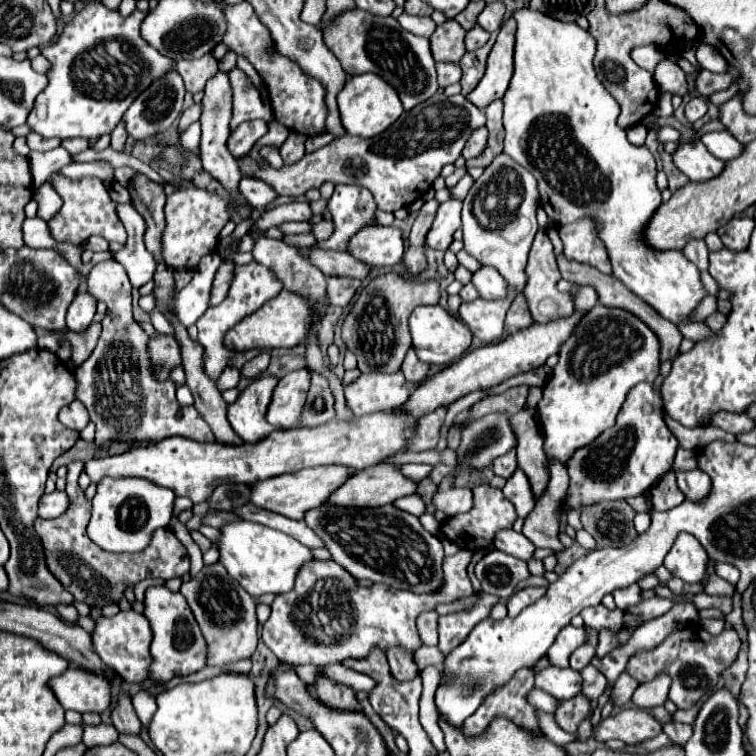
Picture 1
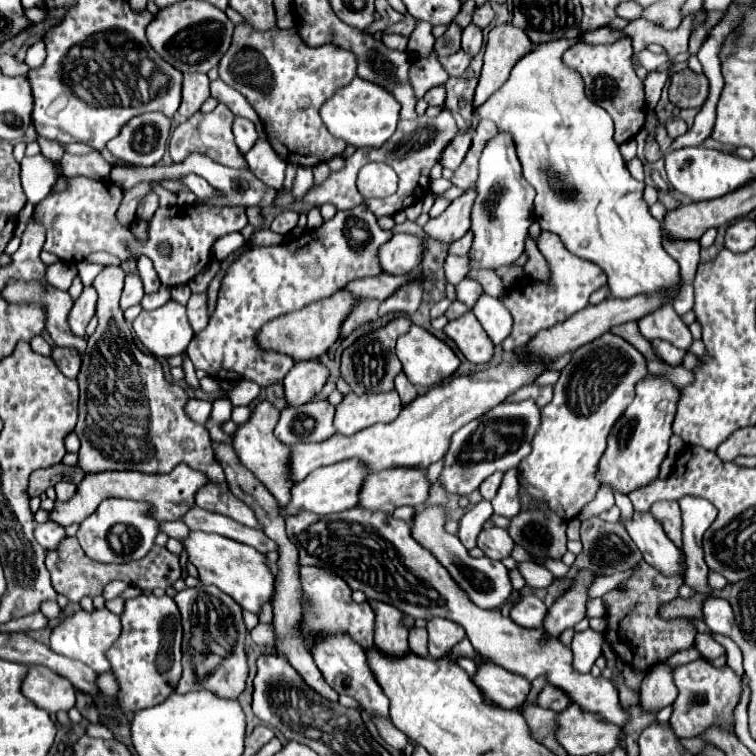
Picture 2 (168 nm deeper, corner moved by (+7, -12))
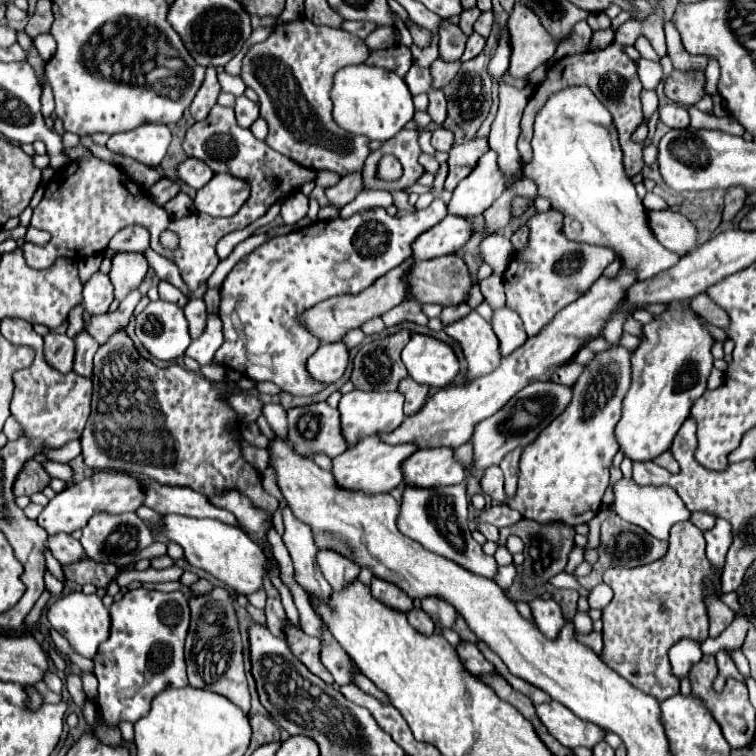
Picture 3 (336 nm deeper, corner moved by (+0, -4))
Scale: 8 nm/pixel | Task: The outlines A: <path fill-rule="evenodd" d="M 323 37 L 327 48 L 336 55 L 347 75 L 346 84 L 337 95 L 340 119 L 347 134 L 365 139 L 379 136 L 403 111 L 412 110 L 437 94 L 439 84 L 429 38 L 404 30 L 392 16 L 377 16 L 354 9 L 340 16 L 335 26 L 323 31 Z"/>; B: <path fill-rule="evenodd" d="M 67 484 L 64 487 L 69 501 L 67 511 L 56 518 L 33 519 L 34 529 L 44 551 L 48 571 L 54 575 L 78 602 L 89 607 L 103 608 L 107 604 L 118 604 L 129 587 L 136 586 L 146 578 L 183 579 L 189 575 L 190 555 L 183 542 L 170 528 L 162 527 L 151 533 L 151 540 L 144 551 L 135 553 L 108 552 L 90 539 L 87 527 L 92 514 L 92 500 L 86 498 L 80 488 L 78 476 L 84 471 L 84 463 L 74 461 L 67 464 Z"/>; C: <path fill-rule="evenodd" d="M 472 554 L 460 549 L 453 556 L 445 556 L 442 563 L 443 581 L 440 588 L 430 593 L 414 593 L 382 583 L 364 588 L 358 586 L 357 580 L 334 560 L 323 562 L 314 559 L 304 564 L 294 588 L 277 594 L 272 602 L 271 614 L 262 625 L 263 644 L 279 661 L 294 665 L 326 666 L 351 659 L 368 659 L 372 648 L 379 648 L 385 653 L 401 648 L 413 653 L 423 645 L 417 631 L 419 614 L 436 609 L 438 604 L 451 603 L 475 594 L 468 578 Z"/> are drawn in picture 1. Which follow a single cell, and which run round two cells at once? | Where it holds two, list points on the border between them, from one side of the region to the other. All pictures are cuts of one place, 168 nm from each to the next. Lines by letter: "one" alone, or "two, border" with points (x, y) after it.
A: two, border (347, 77), (364, 72), (373, 72), (379, 75), (397, 93), (403, 110)
B: one
C: one

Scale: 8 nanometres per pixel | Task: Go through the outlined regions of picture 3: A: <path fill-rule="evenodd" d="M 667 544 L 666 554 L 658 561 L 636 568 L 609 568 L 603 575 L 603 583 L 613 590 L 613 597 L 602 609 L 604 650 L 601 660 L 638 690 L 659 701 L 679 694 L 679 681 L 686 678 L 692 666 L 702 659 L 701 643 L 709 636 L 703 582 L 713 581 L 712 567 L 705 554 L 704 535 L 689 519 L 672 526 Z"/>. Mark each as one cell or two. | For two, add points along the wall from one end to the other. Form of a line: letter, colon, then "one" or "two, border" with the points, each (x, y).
A: two, border (700, 643), (690, 638), (683, 638), (668, 651), (671, 673), (679, 680)

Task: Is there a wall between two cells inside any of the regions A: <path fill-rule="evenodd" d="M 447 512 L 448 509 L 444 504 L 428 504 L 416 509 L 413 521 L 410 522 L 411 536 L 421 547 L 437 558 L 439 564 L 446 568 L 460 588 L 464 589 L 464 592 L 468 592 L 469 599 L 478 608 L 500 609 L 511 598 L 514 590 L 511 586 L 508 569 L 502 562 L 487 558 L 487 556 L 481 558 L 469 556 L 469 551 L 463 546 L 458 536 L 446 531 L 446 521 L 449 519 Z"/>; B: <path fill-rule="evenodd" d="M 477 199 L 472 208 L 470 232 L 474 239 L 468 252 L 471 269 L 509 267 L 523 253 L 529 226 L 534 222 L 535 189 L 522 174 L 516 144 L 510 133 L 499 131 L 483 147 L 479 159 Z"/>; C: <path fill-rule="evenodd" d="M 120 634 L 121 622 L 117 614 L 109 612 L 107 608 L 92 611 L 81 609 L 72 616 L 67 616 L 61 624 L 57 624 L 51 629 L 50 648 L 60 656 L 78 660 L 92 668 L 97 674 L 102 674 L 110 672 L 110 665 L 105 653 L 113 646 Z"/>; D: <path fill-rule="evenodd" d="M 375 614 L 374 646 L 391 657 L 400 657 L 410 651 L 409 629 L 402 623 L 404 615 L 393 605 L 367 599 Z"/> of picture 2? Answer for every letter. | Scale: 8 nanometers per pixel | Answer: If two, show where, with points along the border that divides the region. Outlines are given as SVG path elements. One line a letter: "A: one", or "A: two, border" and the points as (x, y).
A: one
B: one
C: one
D: one

